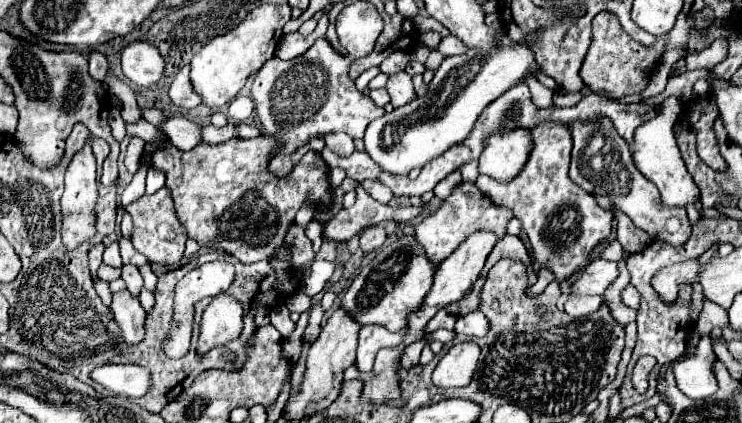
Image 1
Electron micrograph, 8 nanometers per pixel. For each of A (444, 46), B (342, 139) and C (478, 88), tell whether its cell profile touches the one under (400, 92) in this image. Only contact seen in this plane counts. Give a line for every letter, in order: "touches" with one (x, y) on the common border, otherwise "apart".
A: apart
B: apart
C: touches (406, 104)

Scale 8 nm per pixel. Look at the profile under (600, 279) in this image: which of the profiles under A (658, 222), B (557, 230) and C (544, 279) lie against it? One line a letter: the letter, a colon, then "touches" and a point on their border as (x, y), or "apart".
A: apart
B: touches (581, 272)
C: apart

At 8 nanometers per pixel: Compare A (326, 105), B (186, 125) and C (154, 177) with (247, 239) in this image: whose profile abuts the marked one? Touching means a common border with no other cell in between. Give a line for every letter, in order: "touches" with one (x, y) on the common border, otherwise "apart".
A: touches (276, 139)
B: touches (179, 149)
C: touches (162, 171)

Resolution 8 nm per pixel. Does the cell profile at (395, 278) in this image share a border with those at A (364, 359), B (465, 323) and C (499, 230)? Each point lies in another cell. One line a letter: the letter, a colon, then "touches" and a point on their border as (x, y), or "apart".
A: touches (382, 327)
B: apart
C: touches (423, 252)

